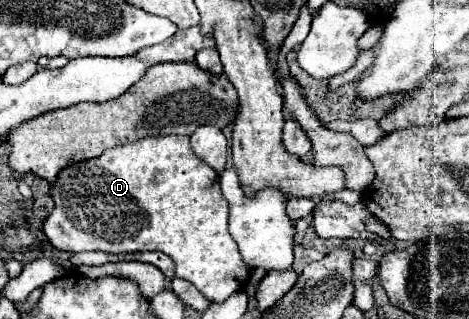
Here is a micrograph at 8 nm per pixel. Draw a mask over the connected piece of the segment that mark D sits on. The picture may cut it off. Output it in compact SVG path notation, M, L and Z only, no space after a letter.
M151 136L111 148L97 158L71 164L69 168L63 168L55 184L51 184L51 198L55 208L45 218L43 232L57 250L103 250L111 254L159 250L173 258L177 266L175 276L195 284L195 288L211 302L227 300L233 292L245 288L249 280L251 270L245 268L237 244L227 230L229 208L219 188L219 174L193 156L189 136Z

